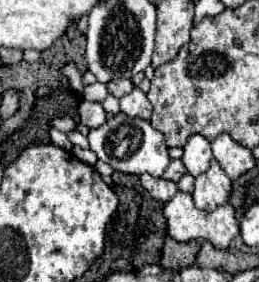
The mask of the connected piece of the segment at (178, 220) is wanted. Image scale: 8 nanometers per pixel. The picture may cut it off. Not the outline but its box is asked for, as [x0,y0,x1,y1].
[163,192,239,248]

